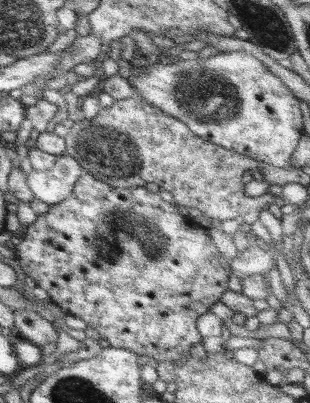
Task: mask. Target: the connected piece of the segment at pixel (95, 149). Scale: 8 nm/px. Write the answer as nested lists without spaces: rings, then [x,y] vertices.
[[[139,97],[113,101],[107,109],[99,107],[93,119],[81,117],[75,121],[63,139],[65,157],[75,159],[79,169],[93,179],[113,189],[135,189],[153,183],[159,191],[171,193],[177,205],[199,209],[213,225],[235,217],[251,225],[257,213],[273,203],[271,195],[257,199],[245,195],[241,179],[247,169],[257,167],[253,159],[197,137],[185,123],[141,103]]]

